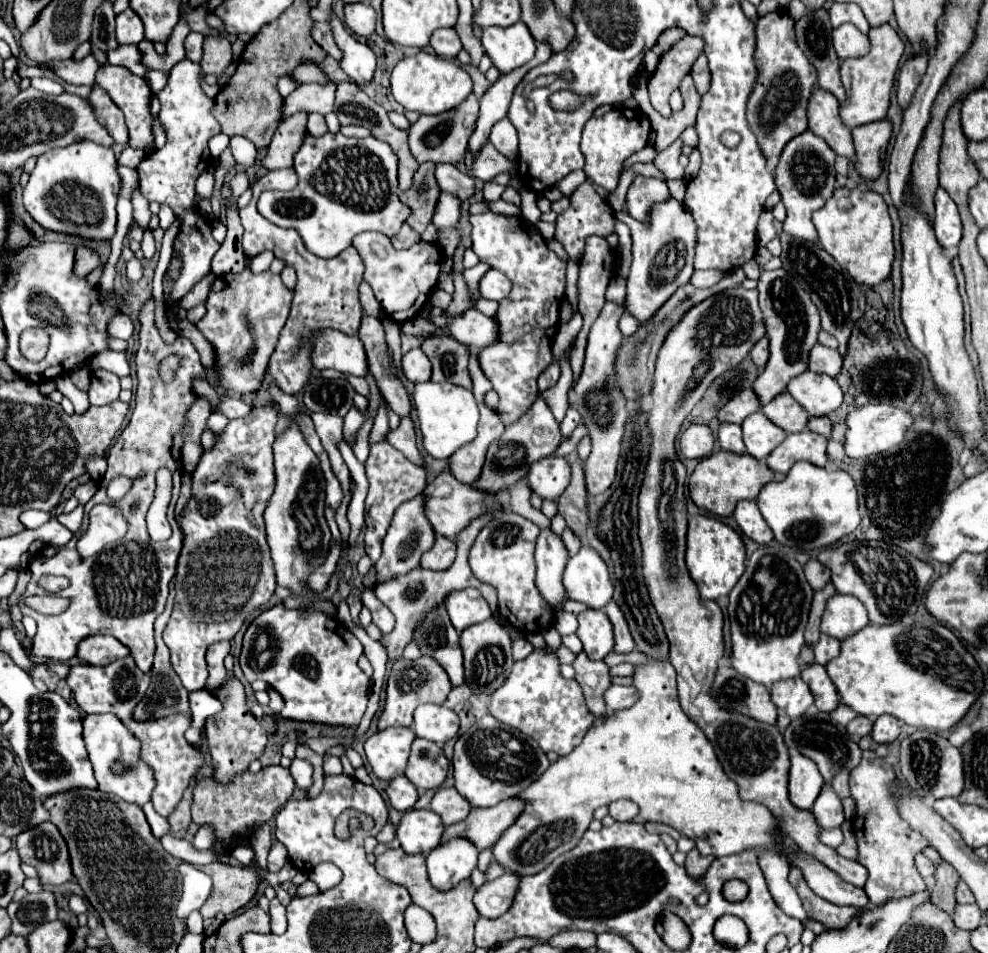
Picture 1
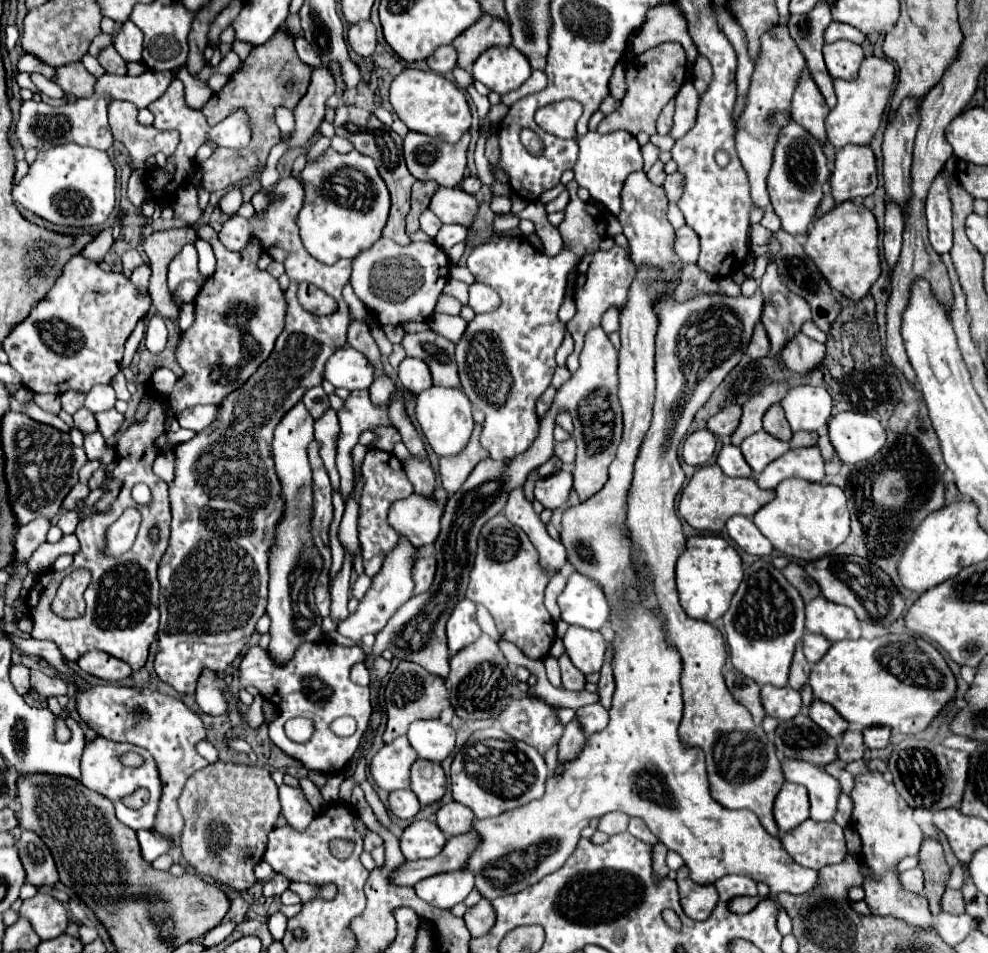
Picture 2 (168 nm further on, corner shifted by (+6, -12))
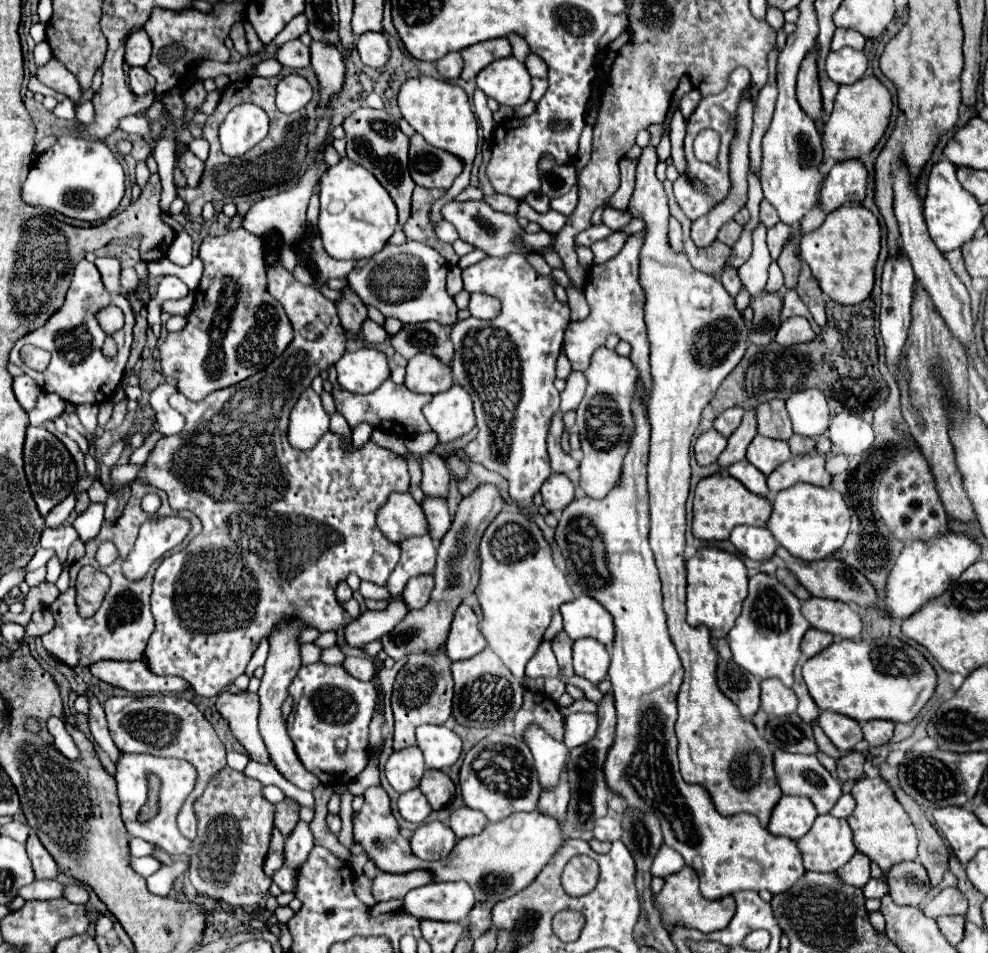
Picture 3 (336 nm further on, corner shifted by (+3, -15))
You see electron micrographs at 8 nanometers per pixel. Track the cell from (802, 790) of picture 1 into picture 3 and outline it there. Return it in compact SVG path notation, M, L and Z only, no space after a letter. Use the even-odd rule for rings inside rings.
M781 796L767 830L771 830L775 836L797 840L809 832L815 818L815 806L807 796Z

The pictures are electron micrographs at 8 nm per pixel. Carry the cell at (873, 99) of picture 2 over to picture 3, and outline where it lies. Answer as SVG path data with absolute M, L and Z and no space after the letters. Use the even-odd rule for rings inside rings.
M865 76L851 86L839 86L835 108L829 120L825 122L821 134L825 158L849 160L849 158L867 156L887 130L891 106L893 106L893 96L889 88L883 82L879 82L875 76Z

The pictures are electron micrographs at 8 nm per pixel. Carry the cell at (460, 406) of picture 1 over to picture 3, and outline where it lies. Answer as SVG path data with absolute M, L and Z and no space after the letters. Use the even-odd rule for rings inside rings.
M453 384L447 392L435 394L423 408L423 414L441 444L457 440L475 428L471 396L459 384Z

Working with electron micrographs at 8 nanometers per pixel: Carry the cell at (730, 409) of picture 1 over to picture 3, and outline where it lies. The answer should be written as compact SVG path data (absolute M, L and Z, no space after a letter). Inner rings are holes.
M729 408L729 410L721 412L721 414L715 418L713 426L715 426L715 430L719 430L725 438L729 438L729 436L735 432L735 428L741 424L743 414L745 414L743 408Z

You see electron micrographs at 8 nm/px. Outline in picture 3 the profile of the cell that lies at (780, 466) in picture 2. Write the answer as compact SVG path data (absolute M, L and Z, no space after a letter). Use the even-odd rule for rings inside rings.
M805 454L791 456L791 460L783 462L767 476L767 486L773 494L785 490L797 482L807 482L813 486L829 486L831 476L825 470L825 456L821 454Z

